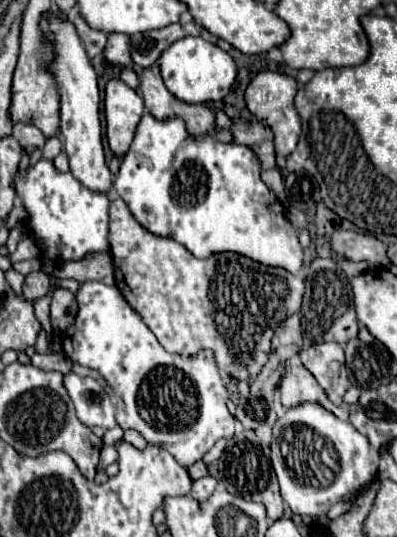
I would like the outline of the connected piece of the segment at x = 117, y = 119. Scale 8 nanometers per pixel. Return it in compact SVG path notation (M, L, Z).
M113 79L105 89L105 133L115 157L129 151L135 129L143 115L143 99L123 81Z

